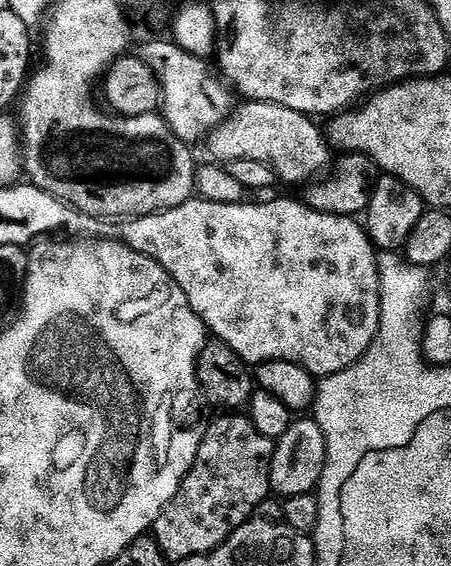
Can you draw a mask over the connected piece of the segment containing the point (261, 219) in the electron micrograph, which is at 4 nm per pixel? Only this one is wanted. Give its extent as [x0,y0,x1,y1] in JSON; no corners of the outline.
[119,199,381,379]

